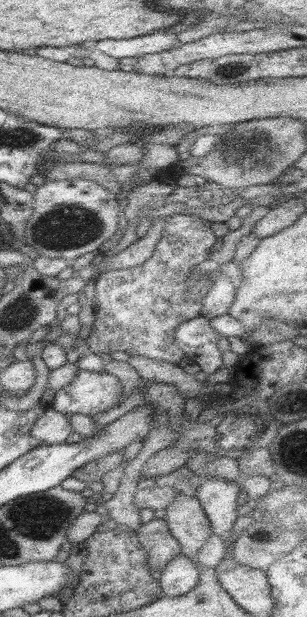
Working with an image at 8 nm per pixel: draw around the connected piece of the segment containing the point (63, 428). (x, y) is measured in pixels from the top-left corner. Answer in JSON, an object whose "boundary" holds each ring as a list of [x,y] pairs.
{"boundary":[[[49,407],[37,419],[37,422],[31,428],[30,434],[31,437],[36,437],[44,445],[51,445],[65,442],[65,439],[73,431],[74,429],[69,424],[69,420],[67,420],[67,415]]]}

